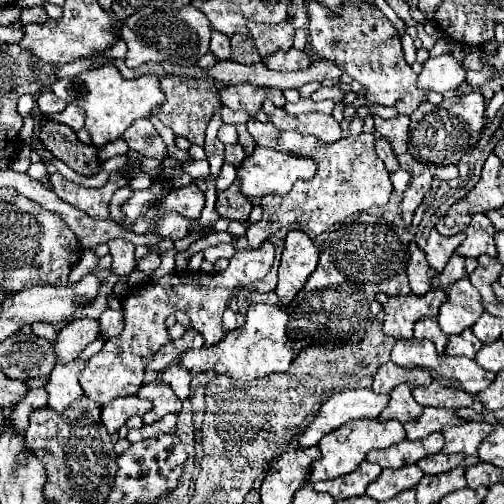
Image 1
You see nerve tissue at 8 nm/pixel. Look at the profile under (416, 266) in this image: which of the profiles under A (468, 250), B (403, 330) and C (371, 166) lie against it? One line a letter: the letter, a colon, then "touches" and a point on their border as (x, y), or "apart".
A: apart
B: touches (421, 294)
C: apart

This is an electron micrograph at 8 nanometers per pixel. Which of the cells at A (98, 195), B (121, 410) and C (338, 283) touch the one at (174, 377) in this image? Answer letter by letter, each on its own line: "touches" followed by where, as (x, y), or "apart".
A: apart
B: apart
C: touches (186, 367)

